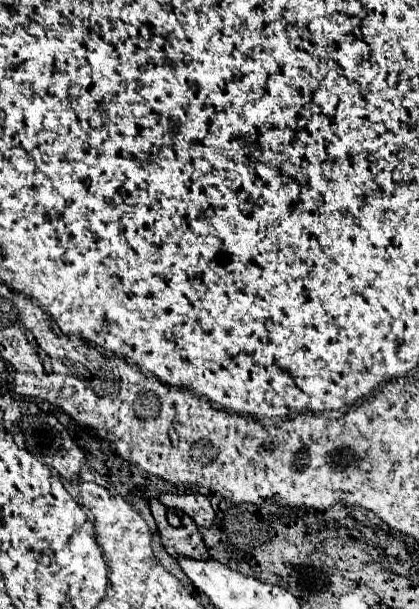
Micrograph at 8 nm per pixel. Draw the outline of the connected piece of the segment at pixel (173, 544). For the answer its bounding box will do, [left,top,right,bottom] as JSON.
[149,499,209,559]

